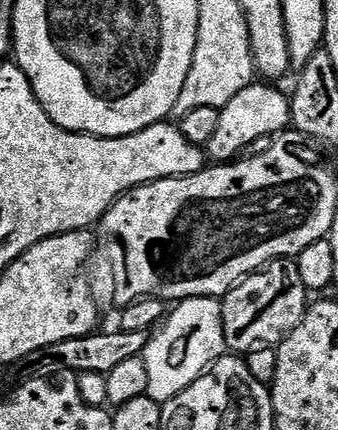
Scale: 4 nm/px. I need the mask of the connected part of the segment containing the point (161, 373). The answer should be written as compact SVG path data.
M217 298L183 299L151 334L144 352L148 365L146 394L160 404L174 399L192 385L217 359L227 354L222 324L222 305Z

